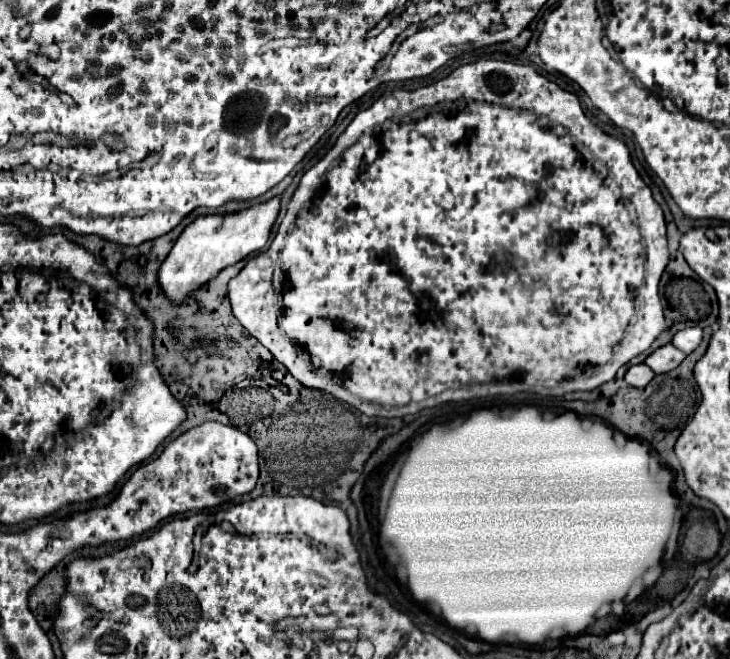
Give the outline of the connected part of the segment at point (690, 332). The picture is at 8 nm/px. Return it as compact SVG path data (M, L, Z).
M689 327L689 329L679 331L673 341L675 341L677 349L681 349L685 353L691 353L701 343L701 337L703 337L703 333L701 333L699 327Z

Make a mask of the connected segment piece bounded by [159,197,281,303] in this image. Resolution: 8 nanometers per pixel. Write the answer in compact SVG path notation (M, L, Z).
M273 197L265 203L257 203L247 209L239 209L233 213L209 213L199 215L193 223L189 223L179 239L175 241L171 253L163 261L159 269L159 285L165 295L173 303L181 303L193 289L207 283L213 275L217 275L223 267L233 265L247 257L253 251L263 249L269 239L271 227L277 219L281 205L281 197Z

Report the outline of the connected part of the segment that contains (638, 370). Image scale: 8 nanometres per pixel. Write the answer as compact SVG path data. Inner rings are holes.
M631 365L623 377L623 381L631 387L645 387L651 379L655 377L655 373L647 367L647 365Z

